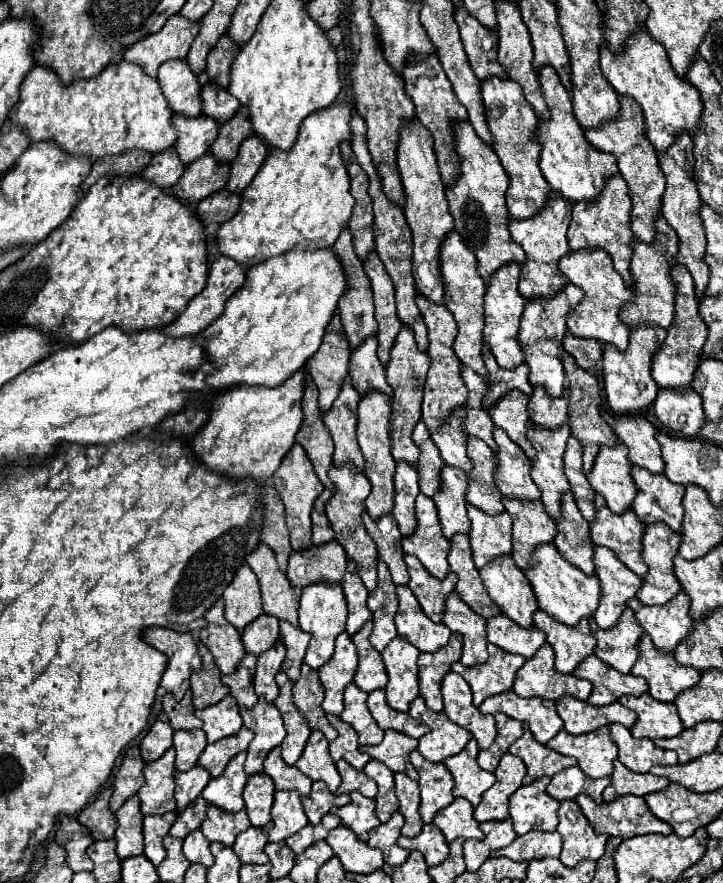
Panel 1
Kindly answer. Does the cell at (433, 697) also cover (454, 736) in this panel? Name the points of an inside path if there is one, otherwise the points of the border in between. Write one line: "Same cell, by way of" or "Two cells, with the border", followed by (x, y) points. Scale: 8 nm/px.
Two cells, with the border (420, 696), (422, 696), (425, 699), (426, 705), (432, 711), (440, 712), (444, 710)

